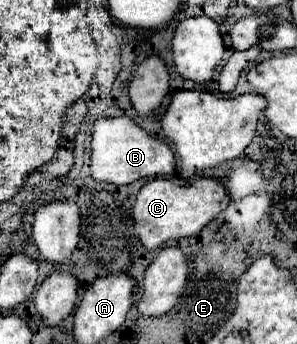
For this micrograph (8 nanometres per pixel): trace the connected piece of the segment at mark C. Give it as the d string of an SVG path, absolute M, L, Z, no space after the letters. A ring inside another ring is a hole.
M153 178L137 194L137 202L133 208L135 234L141 238L147 250L157 250L167 240L179 240L183 236L197 234L219 212L223 212L227 204L227 190L217 178L197 178L195 182L185 186L179 186L169 178Z

